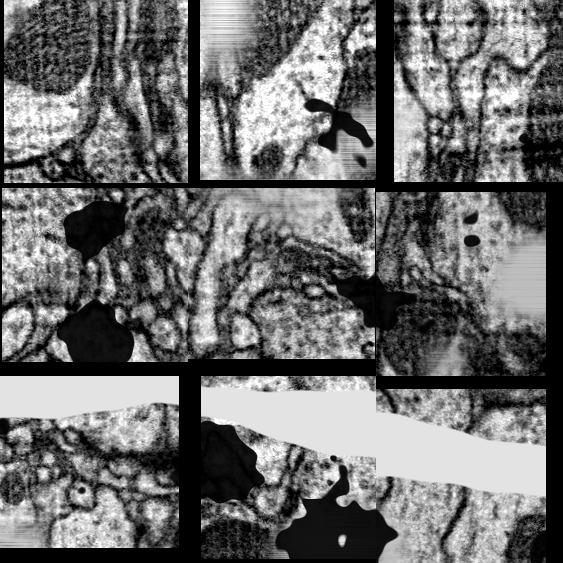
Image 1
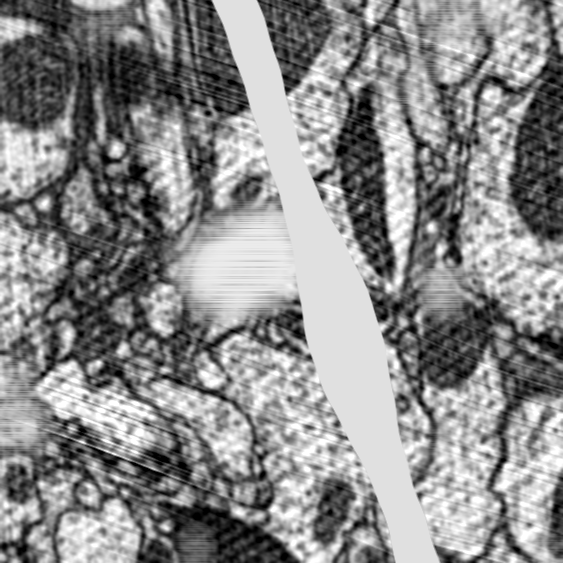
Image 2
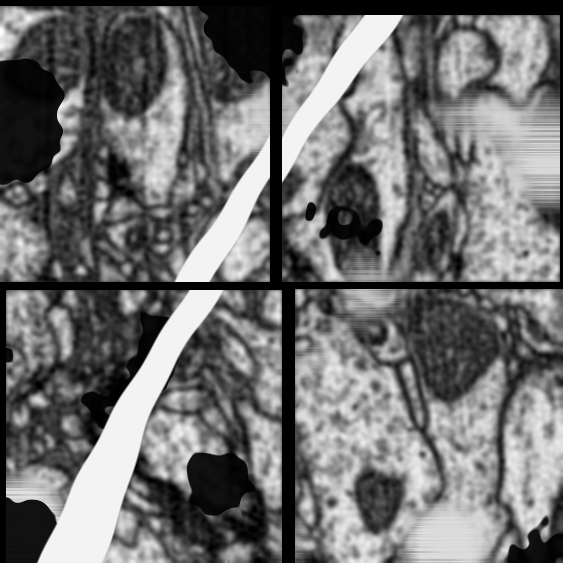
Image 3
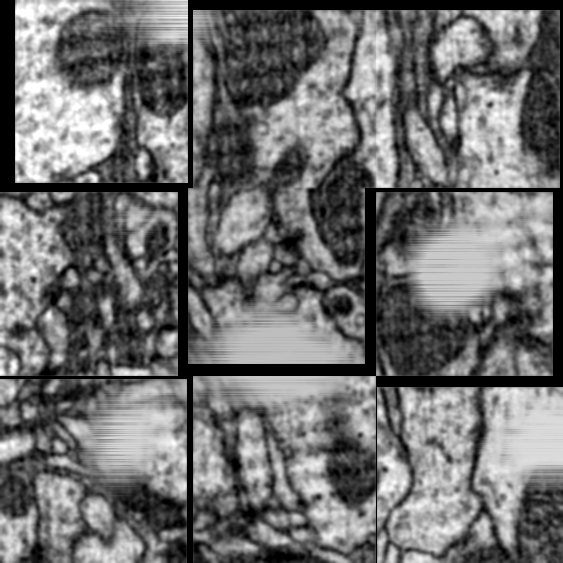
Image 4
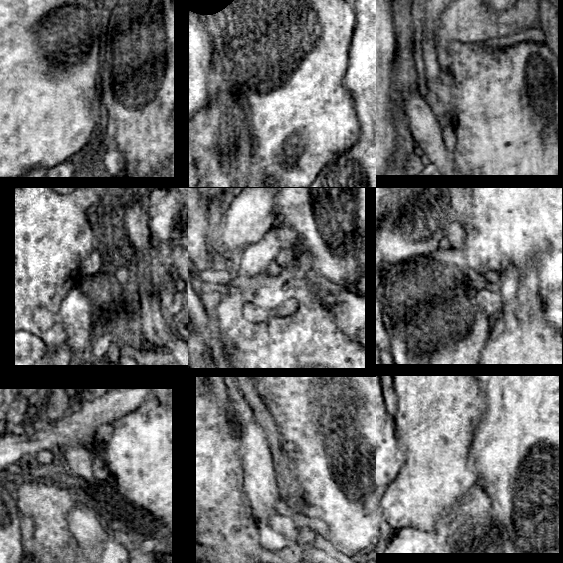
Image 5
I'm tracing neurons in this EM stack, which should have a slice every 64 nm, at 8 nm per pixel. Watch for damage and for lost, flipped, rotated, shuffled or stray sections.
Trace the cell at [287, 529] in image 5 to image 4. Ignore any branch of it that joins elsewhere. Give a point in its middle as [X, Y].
[278, 518]

